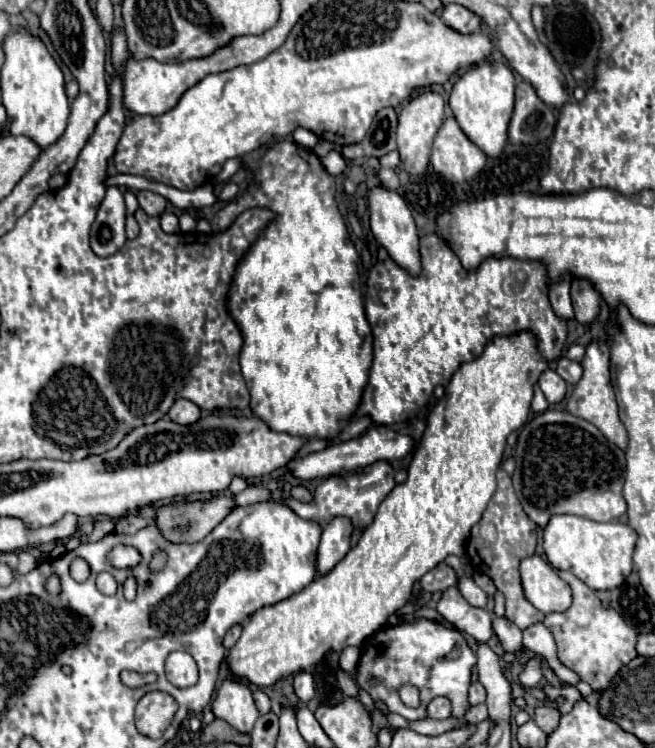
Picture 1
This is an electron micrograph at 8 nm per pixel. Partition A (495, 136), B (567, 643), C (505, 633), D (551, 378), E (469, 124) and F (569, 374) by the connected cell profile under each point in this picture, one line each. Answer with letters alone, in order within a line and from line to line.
A E
B
C
D
F

